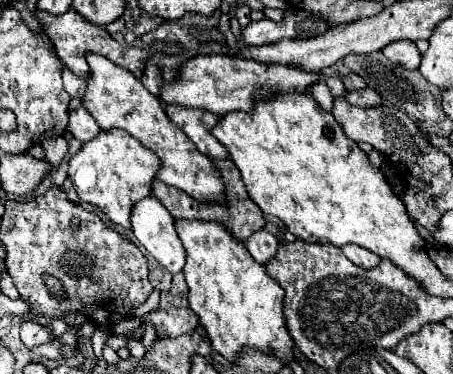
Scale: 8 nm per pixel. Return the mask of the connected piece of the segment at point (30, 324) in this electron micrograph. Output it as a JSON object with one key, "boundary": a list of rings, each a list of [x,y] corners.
{"boundary":[[[26,321],[26,323],[22,323],[22,327],[20,327],[20,339],[22,339],[22,343],[24,343],[28,349],[32,349],[34,345],[48,343],[48,341],[50,341],[50,335],[48,335],[48,331],[46,331],[44,327],[36,325],[34,321]]]}

